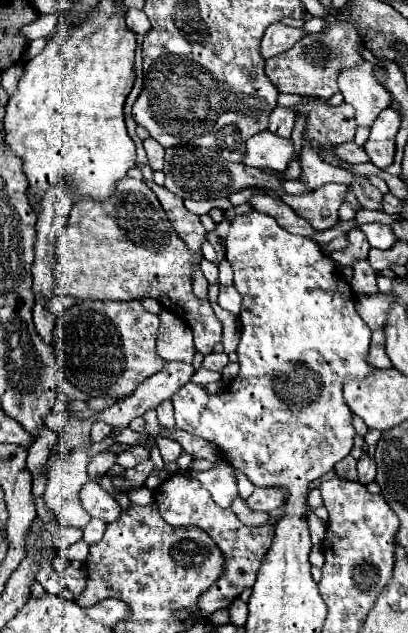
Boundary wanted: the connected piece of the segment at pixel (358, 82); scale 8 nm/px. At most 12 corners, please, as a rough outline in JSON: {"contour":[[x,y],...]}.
{"contour":[[371,62],[345,68],[337,86],[369,128],[391,104]]}

